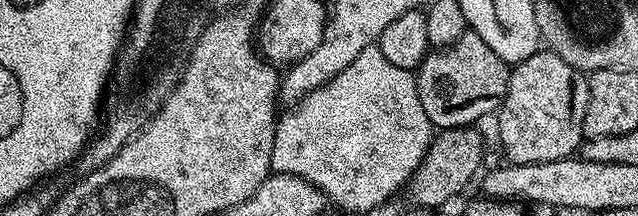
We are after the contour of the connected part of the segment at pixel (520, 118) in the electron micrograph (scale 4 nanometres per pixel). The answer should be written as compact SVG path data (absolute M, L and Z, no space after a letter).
M540 50L511 68L503 105L499 108L499 144L512 164L557 162L575 156L583 143L588 77L556 52Z

